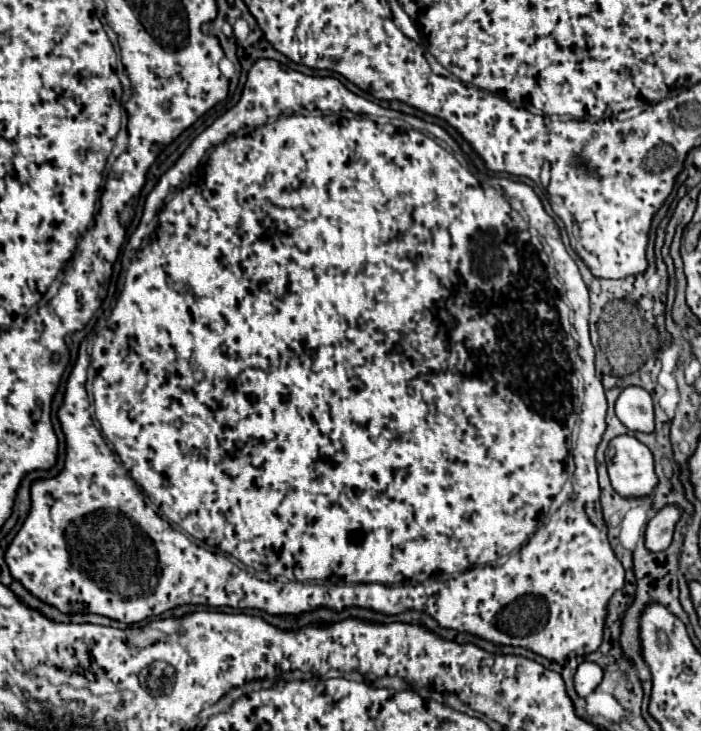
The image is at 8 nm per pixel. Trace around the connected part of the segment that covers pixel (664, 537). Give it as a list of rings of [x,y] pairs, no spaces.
[[[666,505],[660,509],[646,527],[646,547],[650,551],[664,551],[672,543],[674,527],[682,517],[682,509],[676,505]]]

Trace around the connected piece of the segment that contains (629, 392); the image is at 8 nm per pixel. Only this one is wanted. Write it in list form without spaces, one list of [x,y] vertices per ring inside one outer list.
[[[626,387],[616,401],[616,417],[630,431],[654,433],[654,405],[650,393],[640,387]]]

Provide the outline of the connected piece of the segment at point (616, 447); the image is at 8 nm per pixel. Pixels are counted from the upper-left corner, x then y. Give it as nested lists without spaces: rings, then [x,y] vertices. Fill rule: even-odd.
[[[630,435],[614,437],[610,449],[614,457],[608,475],[616,493],[622,497],[648,497],[658,485],[650,449]]]

